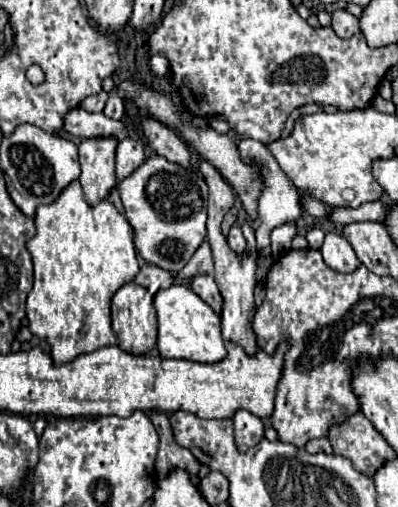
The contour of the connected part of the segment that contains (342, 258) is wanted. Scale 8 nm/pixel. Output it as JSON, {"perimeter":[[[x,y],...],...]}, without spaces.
{"perimeter":[[[327,234],[325,236],[325,242],[321,246],[321,254],[323,254],[323,260],[329,268],[333,268],[335,272],[353,272],[359,268],[359,260],[353,252],[353,246],[349,244],[349,240],[341,234]]]}

